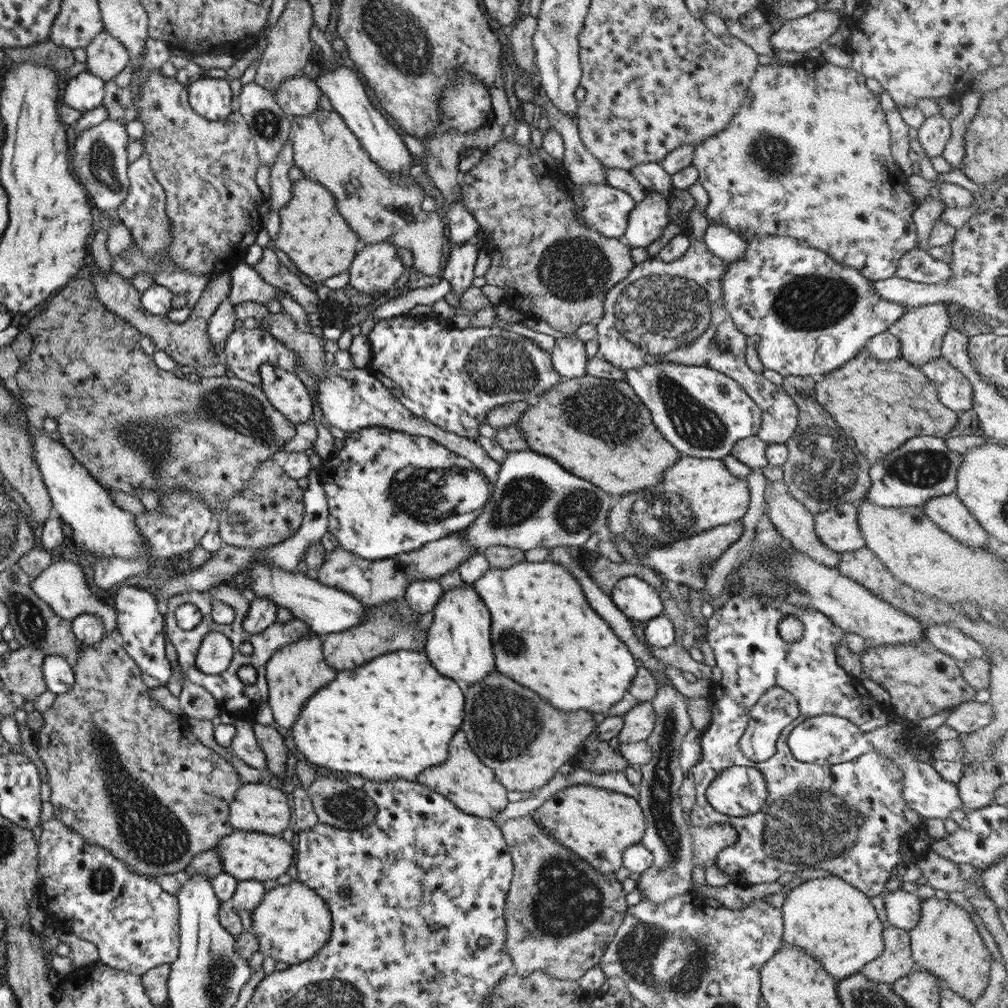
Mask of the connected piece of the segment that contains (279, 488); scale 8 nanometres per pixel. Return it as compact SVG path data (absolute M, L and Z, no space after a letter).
M257 468L247 485L231 499L227 499L223 509L219 511L219 538L225 545L252 550L270 547L289 538L302 521L303 493L304 491L297 487L297 481L286 476L280 468Z

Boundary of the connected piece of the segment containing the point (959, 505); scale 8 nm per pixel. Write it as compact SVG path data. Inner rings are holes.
M955 493L927 499L923 512L943 532L969 548L987 549L987 534Z

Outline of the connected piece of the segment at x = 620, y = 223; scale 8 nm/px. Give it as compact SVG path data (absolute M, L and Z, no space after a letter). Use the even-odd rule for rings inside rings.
M585 183L581 185L581 198L583 198L580 206L577 205L576 199L572 198L575 206L575 214L579 216L579 220L587 226L605 236L605 238L621 239L622 234L625 232L627 226L627 217L629 217L629 211L633 209L635 202L631 199L631 196L619 190L613 188L606 183Z

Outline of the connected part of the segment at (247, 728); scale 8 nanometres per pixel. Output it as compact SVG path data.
M235 719L232 723L235 728L235 734L231 739L229 749L235 754L235 756L245 762L249 766L257 769L265 768L265 754L259 744L257 744L256 738L253 736L253 729L251 728L252 723Z

